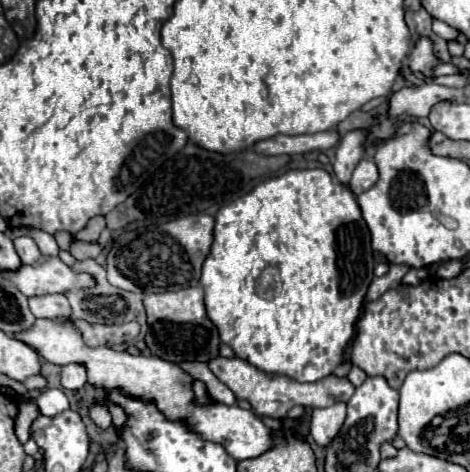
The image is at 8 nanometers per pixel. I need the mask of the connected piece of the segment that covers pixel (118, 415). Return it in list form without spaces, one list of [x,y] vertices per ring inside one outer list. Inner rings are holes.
[[[105,400],[105,404],[109,406],[109,414],[111,414],[111,418],[113,418],[113,426],[115,426],[117,430],[121,430],[121,428],[125,426],[125,422],[127,422],[125,410],[121,410],[121,406],[117,406],[117,404],[109,402],[109,400]]]

